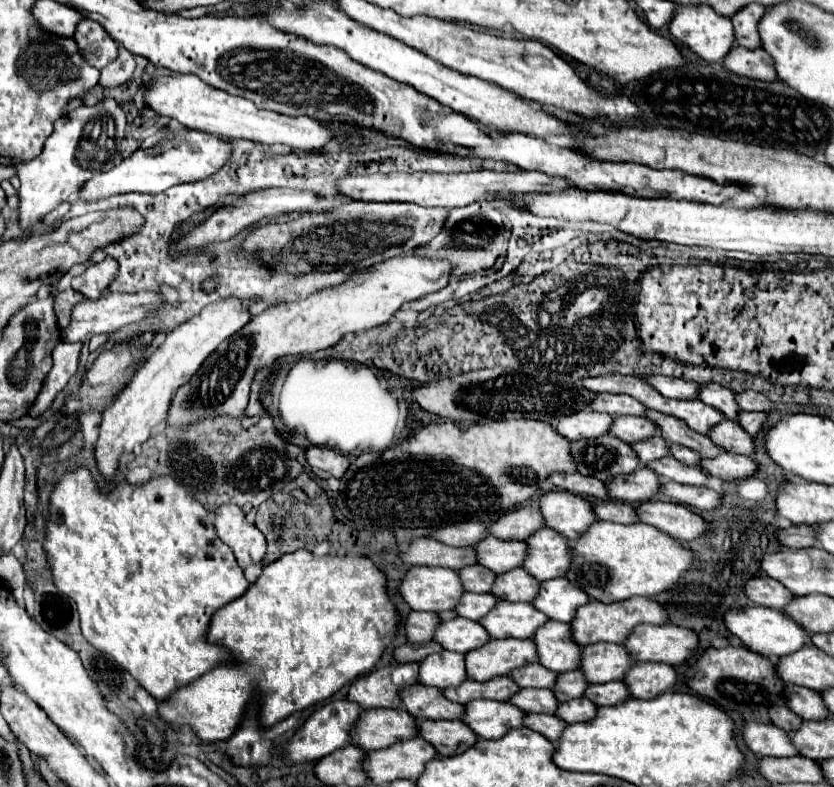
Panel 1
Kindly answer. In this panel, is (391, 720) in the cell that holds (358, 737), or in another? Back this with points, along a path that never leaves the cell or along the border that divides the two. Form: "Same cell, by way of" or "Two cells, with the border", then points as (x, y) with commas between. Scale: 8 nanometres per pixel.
Same cell, by way of (373, 725)

